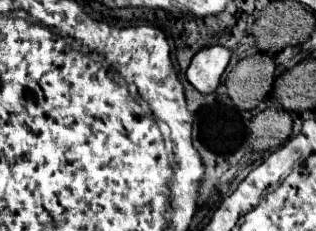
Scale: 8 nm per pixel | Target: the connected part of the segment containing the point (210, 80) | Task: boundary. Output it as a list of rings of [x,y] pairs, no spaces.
[[[220,45],[206,47],[194,55],[194,59],[186,71],[186,79],[190,81],[190,85],[196,91],[210,95],[220,85],[220,77],[224,73],[228,61],[230,61],[230,51],[226,47],[220,47]]]

